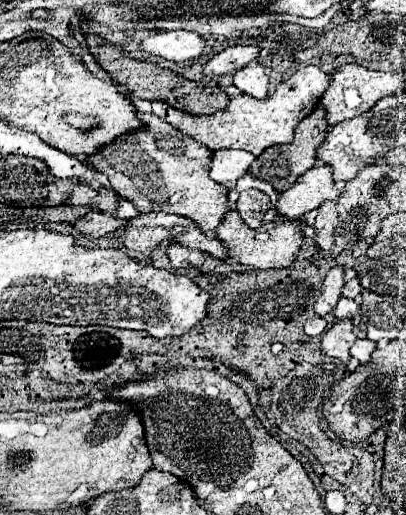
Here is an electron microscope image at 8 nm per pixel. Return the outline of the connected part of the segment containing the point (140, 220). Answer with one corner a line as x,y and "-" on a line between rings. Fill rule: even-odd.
148,212
148,214
140,214
138,218
128,220
122,228
120,228
120,236
118,240
124,244
124,248
128,250
136,250
136,252
150,252
158,246
168,246
168,242
180,242
180,246
188,246
190,250
202,250
212,254
214,258
226,258
226,248
224,244
220,244
214,236
204,234
190,218
184,216
176,216
176,214
160,214
160,212

